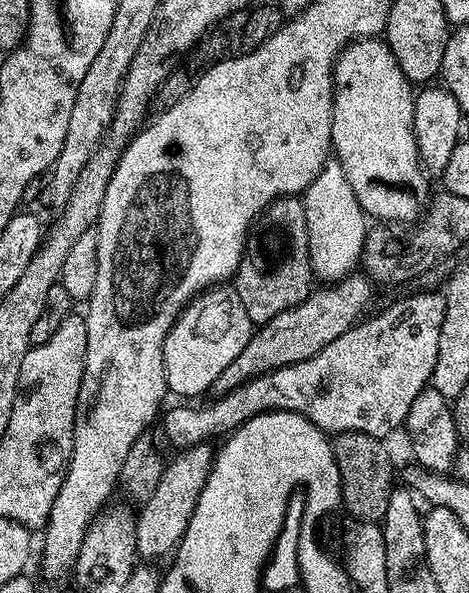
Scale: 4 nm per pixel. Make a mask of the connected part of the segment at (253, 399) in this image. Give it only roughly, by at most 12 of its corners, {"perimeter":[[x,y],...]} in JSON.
{"perimeter":[[408,295],[306,361],[165,410],[173,449],[268,411],[387,440],[429,386],[446,317]]}

